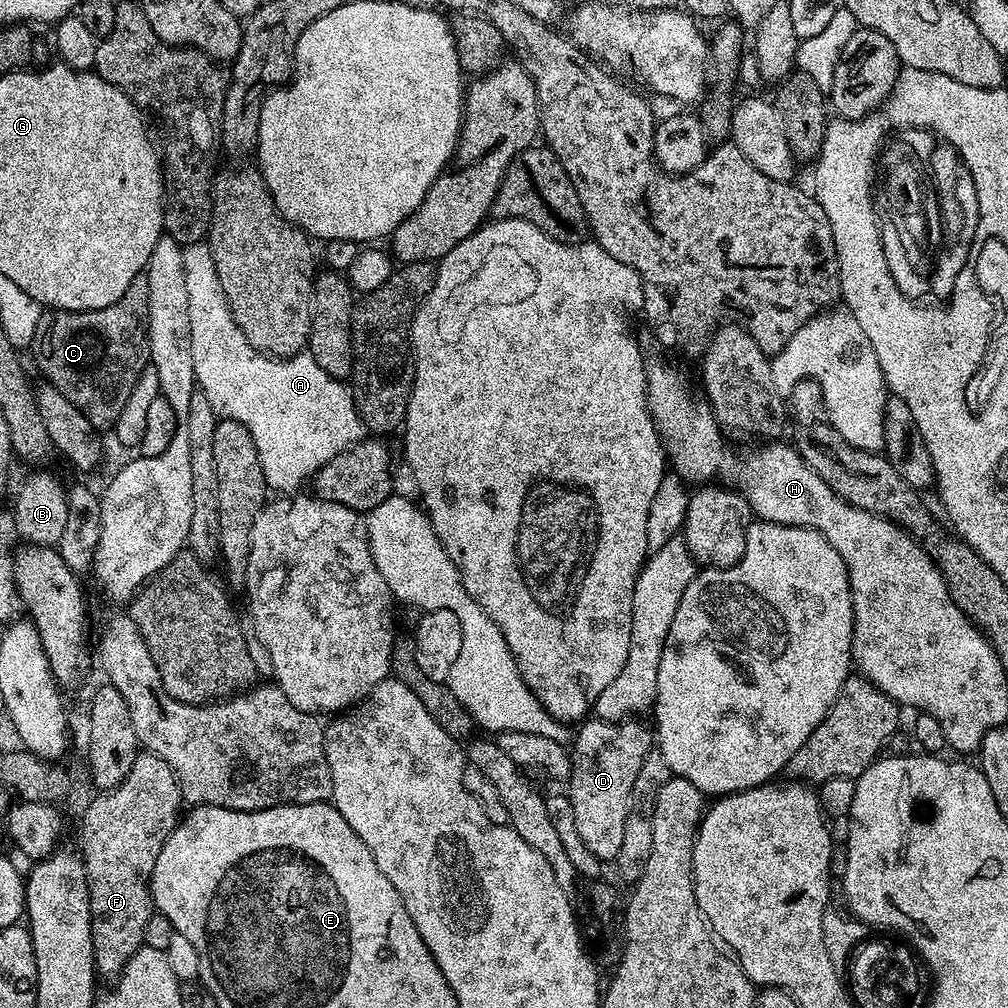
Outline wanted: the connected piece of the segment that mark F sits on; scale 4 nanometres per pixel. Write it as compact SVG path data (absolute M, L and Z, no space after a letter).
M141 751L136 757L130 774L117 786L101 791L88 804L80 820L79 855L84 861L88 879L88 901L92 911L92 947L96 959L97 977L115 981L122 974L126 962L144 944L146 922L154 915L152 902L152 875L154 862L162 854L162 846L170 838L181 819L182 801L176 775L162 758L152 752Z

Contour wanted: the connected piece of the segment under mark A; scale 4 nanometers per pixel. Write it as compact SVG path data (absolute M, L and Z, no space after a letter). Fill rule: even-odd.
M206 242L199 244L189 244L184 248L184 257L182 258L182 270L186 270L186 306L190 310L190 350L194 358L194 374L199 391L206 394L206 398L210 402L210 406L215 410L217 417L225 420L233 420L234 422L242 422L242 426L246 426L246 430L252 432L254 438L254 446L258 450L258 458L262 462L264 471L269 481L276 480L292 480L296 476L299 468L308 468L315 470L322 467L326 462L330 462L330 458L334 458L338 454L342 454L348 448L352 448L355 444L359 444L365 439L366 429L360 420L360 415L356 409L356 402L352 398L349 385L343 379L326 374L326 370L322 370L322 366L318 366L318 362L314 362L311 354L301 354L299 356L289 356L287 358L273 358L257 352L254 346L250 346L250 342L242 334L242 330L234 322L232 311L228 309L226 302L226 294L222 294L222 282L218 282L218 274L212 265L212 255L210 254L210 246ZM272 416L280 416L280 425L276 428L276 449L272 449L268 445L268 436L264 433L264 427L271 422Z

